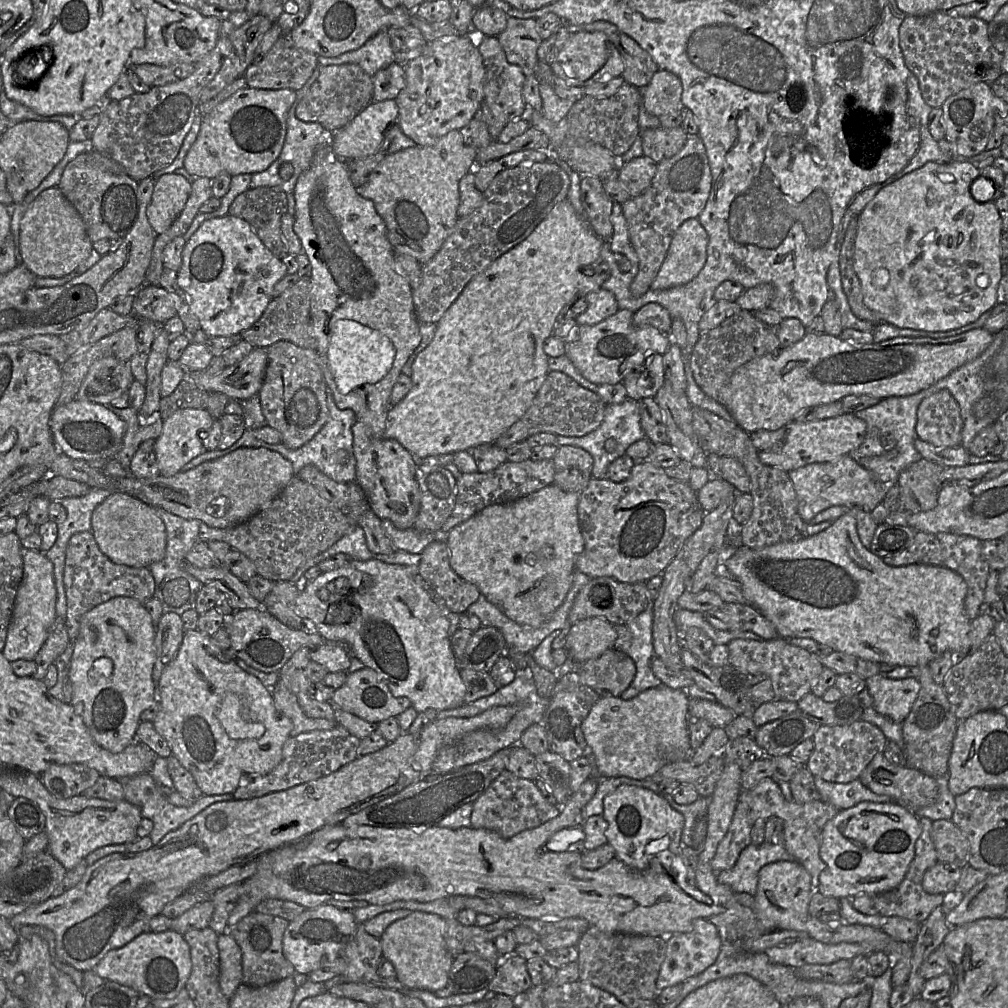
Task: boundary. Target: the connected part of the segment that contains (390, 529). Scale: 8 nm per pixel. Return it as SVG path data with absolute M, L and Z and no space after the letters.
M383 519L382 527L396 550L401 550L410 554L421 555L423 550L432 542L445 539L440 532L423 531L419 532L413 528L399 529L390 520Z

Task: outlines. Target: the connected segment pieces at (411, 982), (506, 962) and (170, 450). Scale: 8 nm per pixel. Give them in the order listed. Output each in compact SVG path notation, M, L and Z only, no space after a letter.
M413 911L391 923L379 938L382 957L391 962L396 978L407 989L435 992L445 988L454 957L445 943L446 920L423 911Z
M515 953L502 958L494 978L488 985L490 994L504 994L518 999L527 992L533 985L526 963L527 960Z
M180 409L163 420L162 432L155 442L155 455L159 472L173 476L193 458L204 453L202 440L216 419L206 409Z

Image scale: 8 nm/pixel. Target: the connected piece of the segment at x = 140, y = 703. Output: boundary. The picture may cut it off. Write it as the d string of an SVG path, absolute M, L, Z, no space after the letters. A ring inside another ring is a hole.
M119 596L111 598L110 600L101 603L90 611L88 611L81 620L79 634L76 639L73 641L74 643L74 651L71 658L70 670L69 670L69 679L72 683L73 688L73 697L71 701L71 705L75 708L76 712L82 717L84 724L88 728L92 738L94 741L102 748L112 752L112 753L120 753L122 752L129 744L131 744L136 739L136 730L138 725L141 722L140 715L141 713L150 707L150 705L157 700L157 686L154 683L152 672L155 663L155 628L156 626L153 624L152 618L148 611L146 610L144 604L139 602L138 600L130 597ZM110 626L119 626L126 633L126 641L120 641L116 639L109 629Z

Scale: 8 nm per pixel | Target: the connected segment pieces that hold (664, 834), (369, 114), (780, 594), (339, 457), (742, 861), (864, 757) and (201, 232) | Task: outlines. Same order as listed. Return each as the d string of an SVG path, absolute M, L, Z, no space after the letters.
M622 784L604 798L602 816L608 823L605 836L616 852L615 858L638 870L664 871L662 873L673 877L677 885L695 900L711 904L708 895L689 884L681 854L684 816L673 809L664 797L648 788Z
M395 100L372 101L349 124L332 133L331 150L342 160L364 159L375 154L398 116Z
M849 513L837 518L828 528L812 535L779 542L760 549L752 549L740 545L732 556L725 556L721 562L721 571L737 579L748 604L754 606L776 629L778 635L785 639L811 638L820 644L831 647L834 651L844 652L865 660L889 666L925 666L945 651L959 653L965 644L970 631L970 622L964 608L967 584L963 577L949 568L927 564L909 564L905 566L889 566L883 560L865 548L861 543L856 519Z
M326 386L328 420L324 426L303 446L291 449L285 446L285 450L278 450L283 457L292 463L293 473L298 475L300 470L307 465L316 466L321 472L338 483L352 483L356 481L356 458L353 449L352 426L356 420L353 410L339 409L333 399L333 395Z
M764 841L761 845L752 843L745 847L729 870L714 872L718 882L728 885L734 893L756 895L760 869L776 861L796 861L783 843L772 844Z
M863 720L846 725L820 725L812 740L813 752L805 766L814 776L836 783L858 779L873 757L883 752L888 741L879 727Z
M226 215L204 221L186 242L177 282L189 297L190 309L198 318L201 329L210 337L222 337L241 335L248 330L273 299L275 284L286 275L285 264L271 253L252 227L240 218Z

